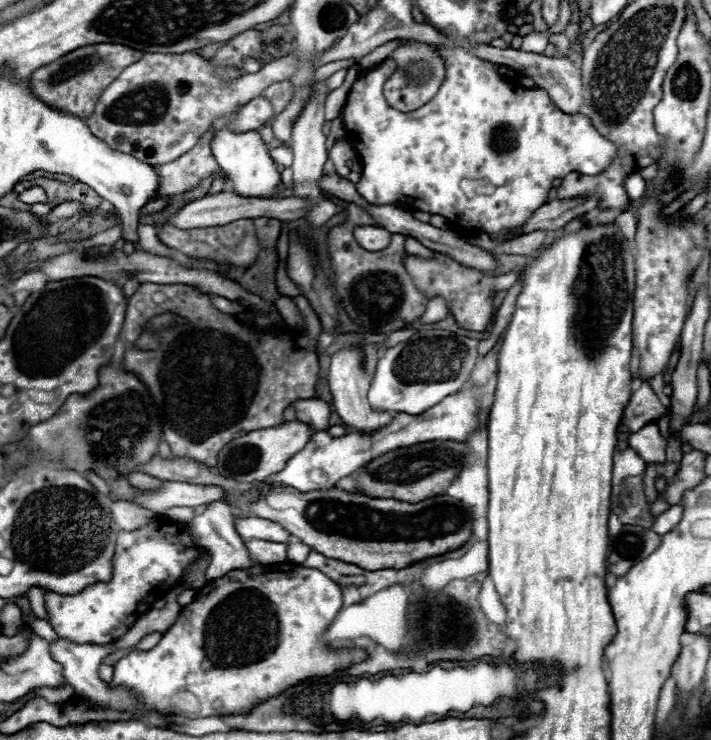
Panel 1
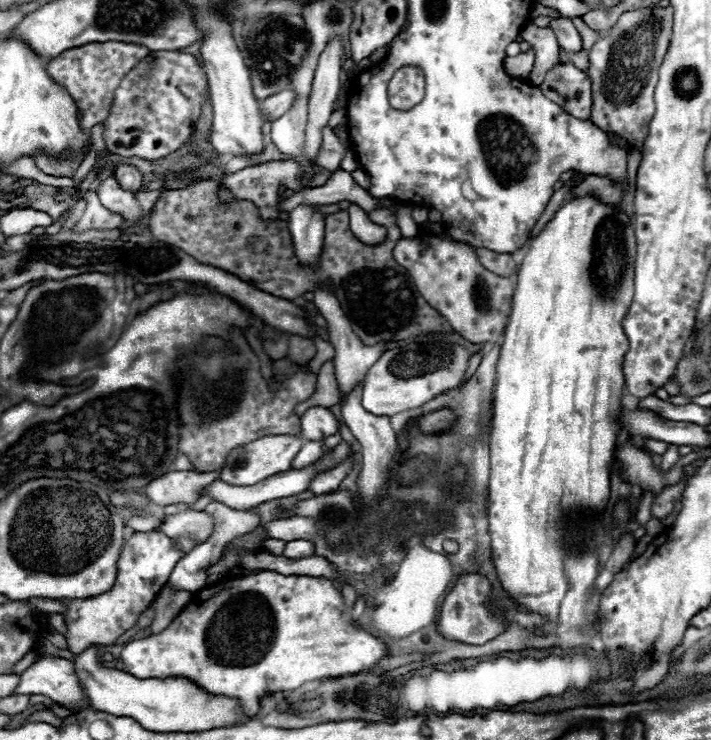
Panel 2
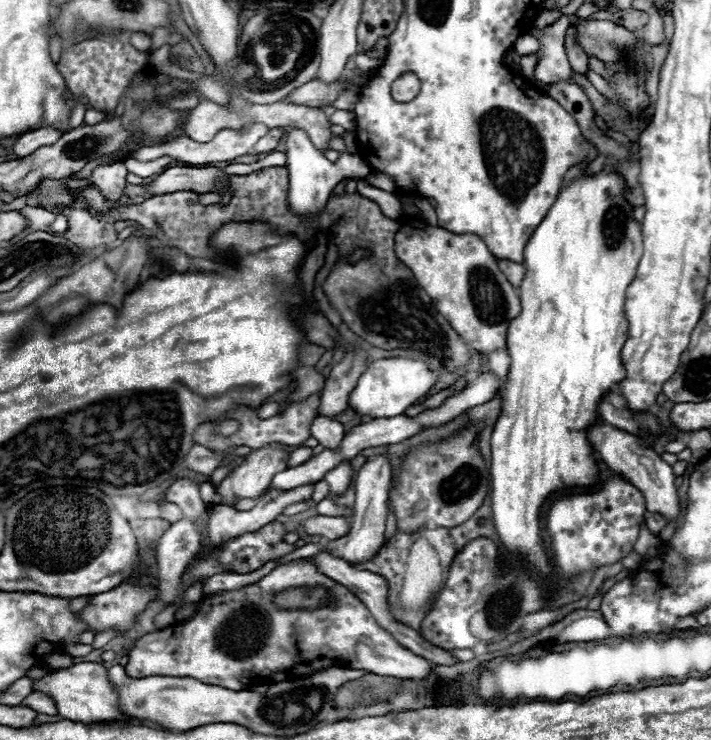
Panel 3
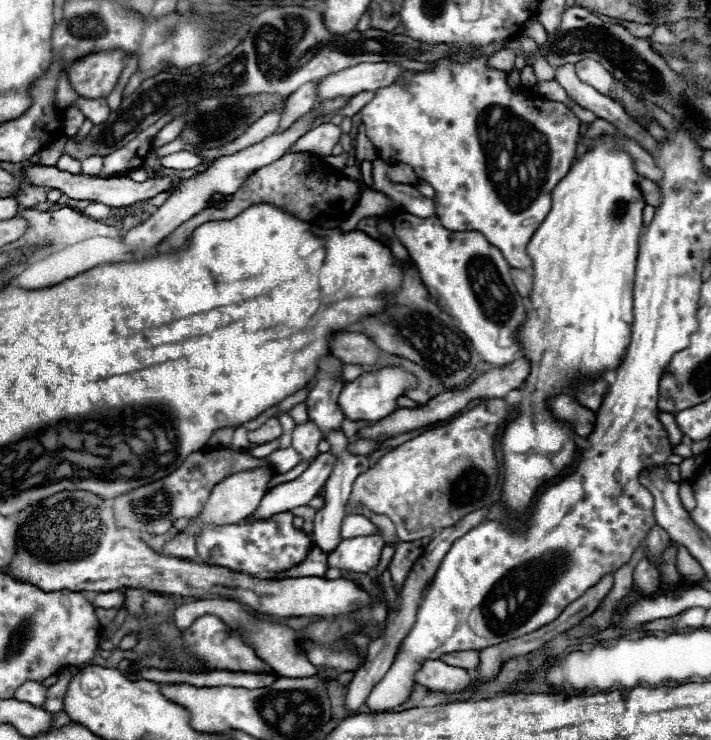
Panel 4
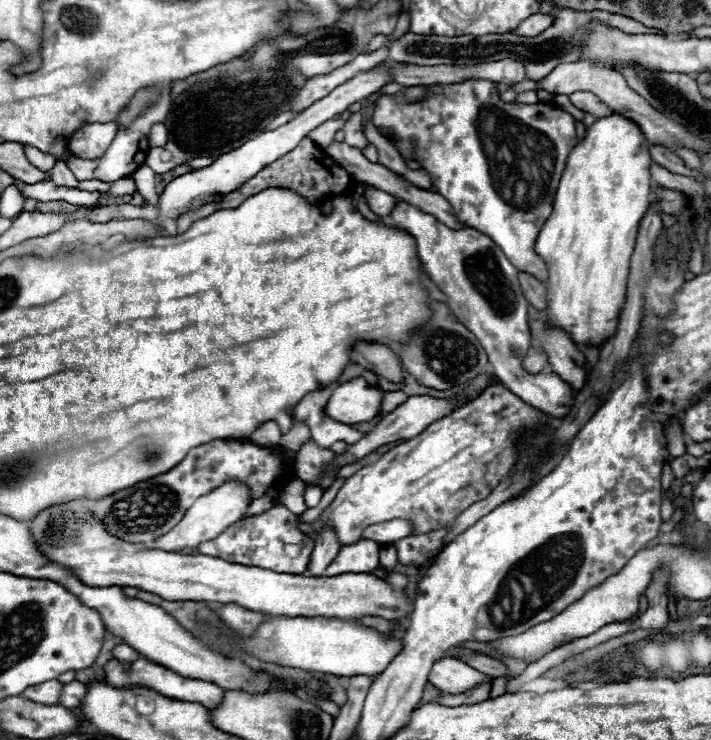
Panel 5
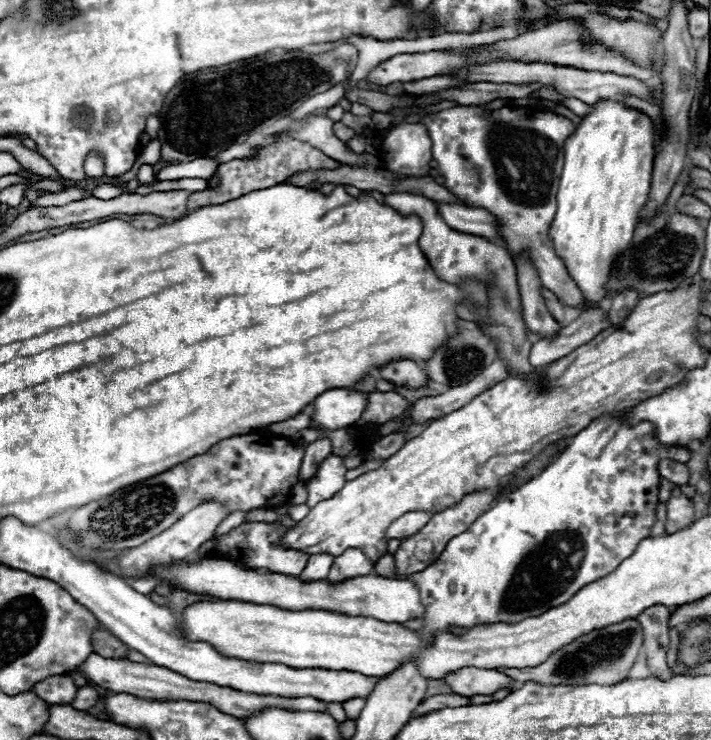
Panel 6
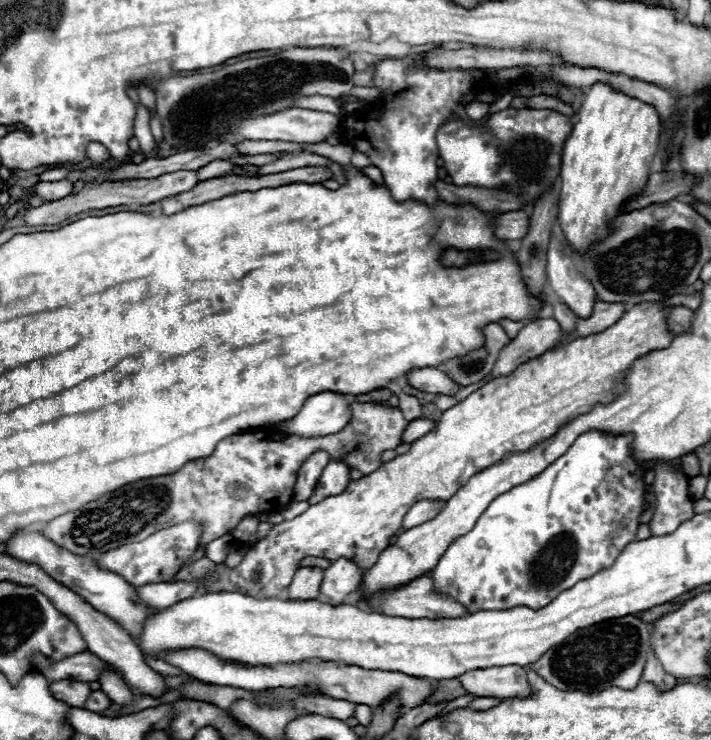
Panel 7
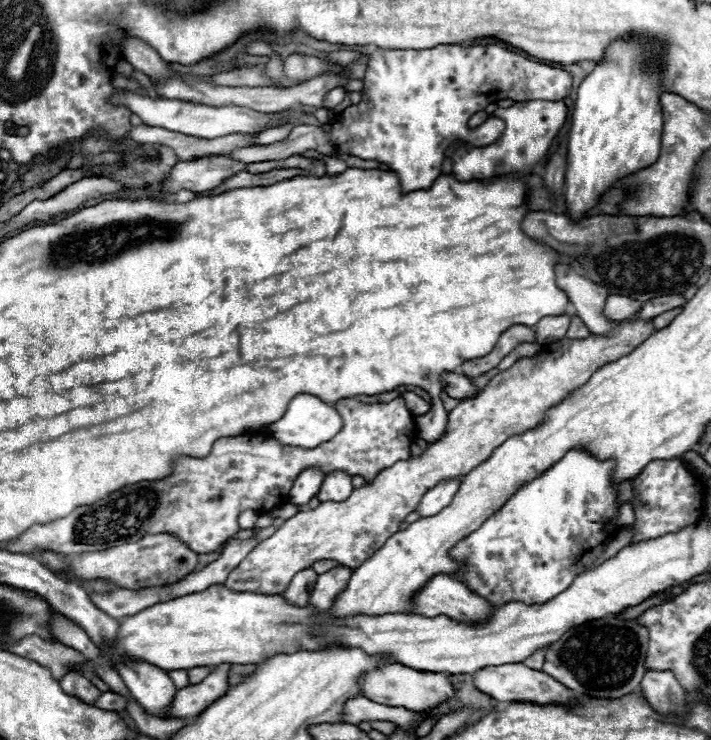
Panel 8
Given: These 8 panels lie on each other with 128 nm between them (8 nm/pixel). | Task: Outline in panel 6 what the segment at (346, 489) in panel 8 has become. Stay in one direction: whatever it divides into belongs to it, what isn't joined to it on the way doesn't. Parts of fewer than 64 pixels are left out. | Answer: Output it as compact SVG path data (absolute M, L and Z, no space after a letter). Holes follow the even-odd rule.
M330 454L320 466L318 472L306 482L306 490L308 490L308 506L312 508L314 504L328 500L330 496L334 496L342 486L344 486L344 474L346 474L346 466L344 460L340 456Z

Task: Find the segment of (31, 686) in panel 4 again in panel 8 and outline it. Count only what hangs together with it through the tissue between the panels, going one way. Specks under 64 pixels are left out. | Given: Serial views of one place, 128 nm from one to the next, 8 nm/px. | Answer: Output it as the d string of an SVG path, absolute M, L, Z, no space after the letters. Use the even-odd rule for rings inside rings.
M68 672L62 680L60 680L60 688L70 694L70 696L78 696L84 704L94 704L98 700L98 696L102 694L86 676L78 674L78 672Z

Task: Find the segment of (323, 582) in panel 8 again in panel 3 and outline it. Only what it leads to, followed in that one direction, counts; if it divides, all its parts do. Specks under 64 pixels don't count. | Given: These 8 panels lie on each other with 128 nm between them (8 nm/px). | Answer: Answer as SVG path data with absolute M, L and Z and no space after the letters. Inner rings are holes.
M374 454L368 456L366 464L358 470L356 478L354 478L354 490L356 490L356 504L354 504L354 516L352 516L352 524L350 524L350 532L344 538L338 540L330 540L326 546L320 544L306 544L290 554L286 554L284 558L276 560L274 564L288 564L306 556L312 556L320 550L330 552L350 564L362 562L362 560L370 560L378 548L384 544L384 524L386 524L386 514L388 514L388 494L390 494L390 480L392 480L392 468L390 468L390 458L384 454Z

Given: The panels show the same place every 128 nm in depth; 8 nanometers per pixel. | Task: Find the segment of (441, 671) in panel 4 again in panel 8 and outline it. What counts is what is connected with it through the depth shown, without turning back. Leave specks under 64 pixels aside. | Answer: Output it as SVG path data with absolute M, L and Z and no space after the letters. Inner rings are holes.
M502 664L502 666L488 666L482 668L478 672L472 674L474 676L474 686L482 688L482 692L486 692L488 696L494 696L494 700L500 702L536 702L536 704L550 704L550 702L560 702L566 704L574 692L568 690L566 686L562 686L560 682L556 682L554 678L550 678L544 672L538 670L530 670L524 664Z

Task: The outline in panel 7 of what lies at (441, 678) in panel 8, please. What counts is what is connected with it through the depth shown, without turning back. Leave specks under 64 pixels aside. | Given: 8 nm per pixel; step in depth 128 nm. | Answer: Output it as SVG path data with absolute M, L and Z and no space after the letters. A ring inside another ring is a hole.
M184 648L178 652L164 652L160 656L164 662L180 668L184 674L216 684L216 686L232 686L244 690L266 690L266 688L314 688L316 692L334 698L334 700L354 700L356 704L368 704L374 708L382 704L388 696L398 694L404 708L414 708L426 700L432 692L432 684L422 678L406 676L400 672L384 672L384 670L364 670L358 666L344 666L334 662L300 662L300 664L274 664L274 666L248 666L240 662L218 660L214 654L202 648Z

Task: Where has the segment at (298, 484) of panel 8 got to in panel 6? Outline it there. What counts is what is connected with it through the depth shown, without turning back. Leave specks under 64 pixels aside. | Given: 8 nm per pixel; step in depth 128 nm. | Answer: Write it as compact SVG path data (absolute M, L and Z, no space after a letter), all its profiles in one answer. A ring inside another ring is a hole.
M320 438L312 444L308 444L306 448L306 454L304 454L304 460L302 460L302 468L300 468L300 480L306 482L314 476L318 464L332 454L332 442L330 438Z

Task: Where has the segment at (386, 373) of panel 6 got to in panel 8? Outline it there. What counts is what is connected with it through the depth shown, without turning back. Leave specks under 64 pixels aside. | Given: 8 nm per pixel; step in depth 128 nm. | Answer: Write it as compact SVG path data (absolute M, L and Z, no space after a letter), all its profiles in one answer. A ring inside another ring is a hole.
M444 372L440 376L440 384L450 398L464 400L464 398L470 398L476 394L476 388L470 384L470 380L462 374L456 374L456 372Z

